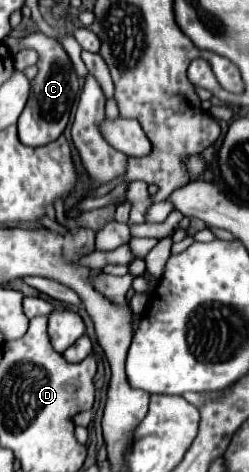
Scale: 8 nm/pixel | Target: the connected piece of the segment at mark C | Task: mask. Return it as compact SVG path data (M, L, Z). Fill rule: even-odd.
M33 32L27 38L23 38L21 42L23 46L31 46L37 50L39 54L39 62L37 62L37 76L31 80L31 94L27 100L25 110L19 116L19 140L27 146L41 146L41 144L49 144L53 140L57 140L67 122L69 122L69 112L71 112L71 104L75 100L75 94L81 90L75 68L67 56L67 52L63 50L63 46L45 36L43 32Z

